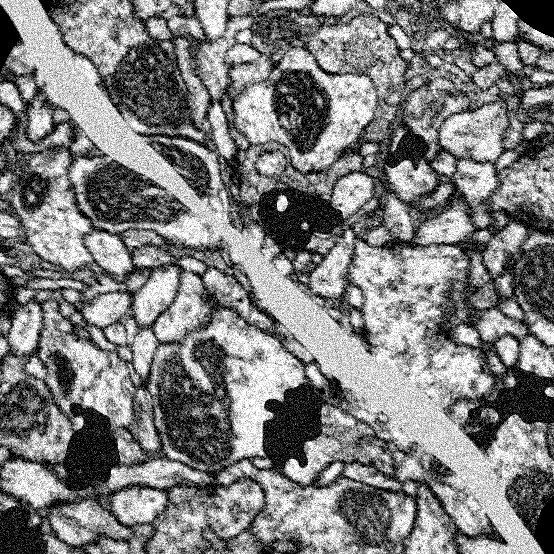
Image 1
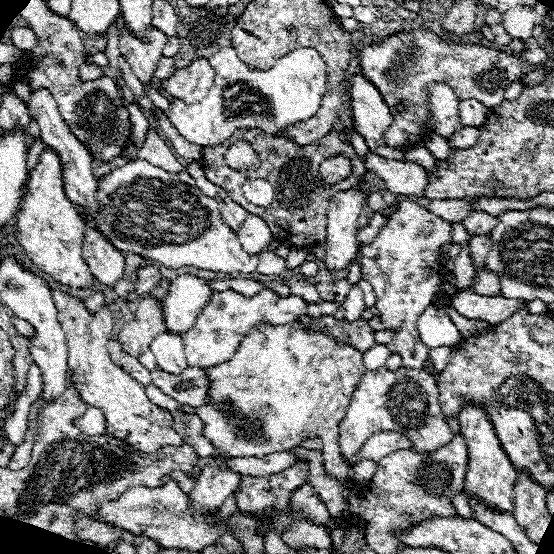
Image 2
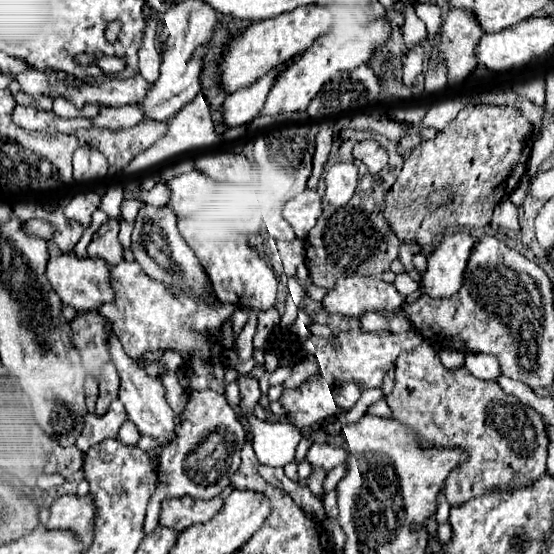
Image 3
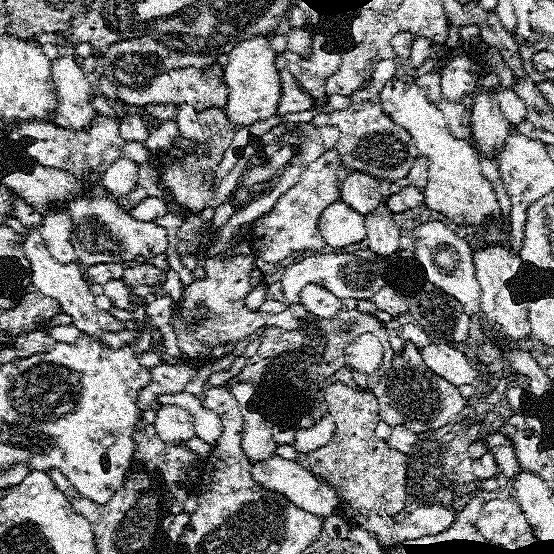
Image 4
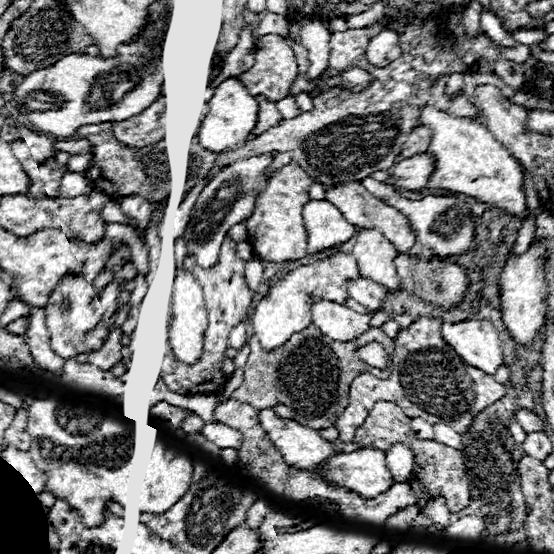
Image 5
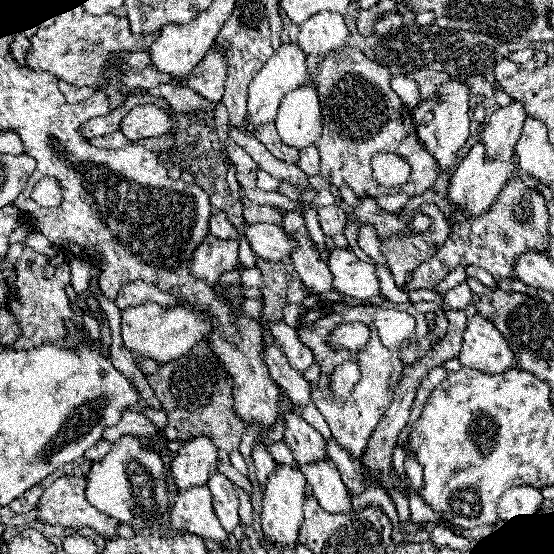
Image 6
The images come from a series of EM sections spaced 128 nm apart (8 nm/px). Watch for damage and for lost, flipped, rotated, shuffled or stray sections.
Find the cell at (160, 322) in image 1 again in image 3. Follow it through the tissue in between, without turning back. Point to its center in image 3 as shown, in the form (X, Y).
(237, 274)

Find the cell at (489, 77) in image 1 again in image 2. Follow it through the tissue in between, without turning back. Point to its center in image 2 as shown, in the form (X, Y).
(461, 19)

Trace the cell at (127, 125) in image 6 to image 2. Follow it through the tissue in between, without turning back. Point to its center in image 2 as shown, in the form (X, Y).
(148, 278)

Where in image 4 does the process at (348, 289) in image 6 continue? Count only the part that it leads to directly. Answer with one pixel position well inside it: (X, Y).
(358, 275)

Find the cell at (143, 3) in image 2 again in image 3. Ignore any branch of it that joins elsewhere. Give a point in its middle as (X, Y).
(509, 51)

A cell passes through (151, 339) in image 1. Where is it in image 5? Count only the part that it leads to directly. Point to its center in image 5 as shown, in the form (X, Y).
(360, 208)

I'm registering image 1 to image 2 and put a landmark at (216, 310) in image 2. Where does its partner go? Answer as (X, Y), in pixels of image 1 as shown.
(195, 298)

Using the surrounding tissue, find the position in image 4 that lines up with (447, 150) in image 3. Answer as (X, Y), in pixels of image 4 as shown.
(369, 439)

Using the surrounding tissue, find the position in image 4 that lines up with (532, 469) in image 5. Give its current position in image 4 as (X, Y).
(466, 488)

